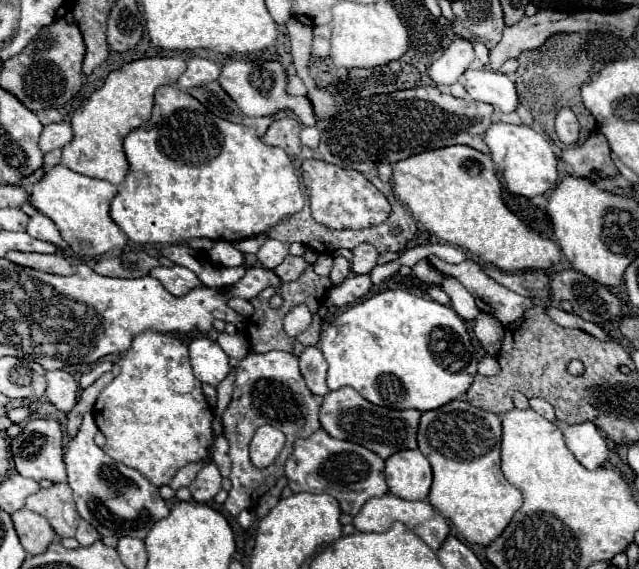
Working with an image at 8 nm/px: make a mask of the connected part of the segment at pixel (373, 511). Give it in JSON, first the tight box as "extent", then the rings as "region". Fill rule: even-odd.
{"extent":[353,495,449,551],"region":[[[383,495],[383,497],[373,497],[369,499],[361,511],[353,517],[353,527],[357,531],[371,531],[371,533],[383,533],[389,525],[393,525],[395,521],[405,523],[415,535],[419,535],[433,551],[437,551],[441,547],[441,543],[445,541],[445,537],[449,535],[449,525],[447,521],[441,517],[441,513],[435,511],[433,505],[429,505],[427,501],[405,501],[393,495]]]}

